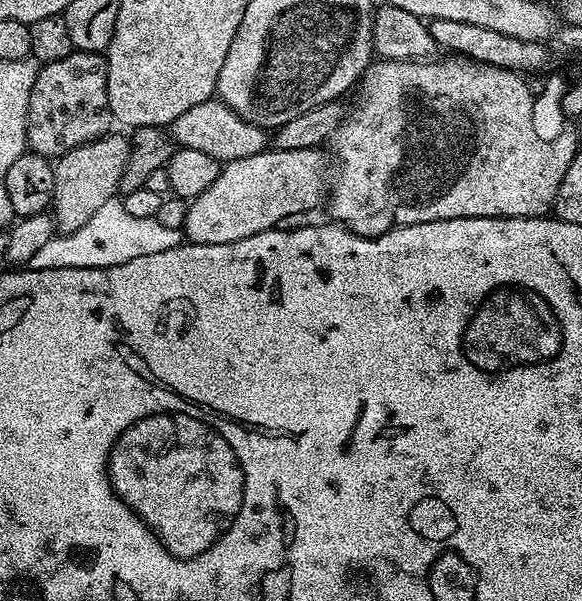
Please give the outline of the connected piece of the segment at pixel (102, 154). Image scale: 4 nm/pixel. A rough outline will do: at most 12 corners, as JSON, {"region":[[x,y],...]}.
{"region":[[116,131],[56,158],[51,216],[79,231],[114,200],[131,141]]}

